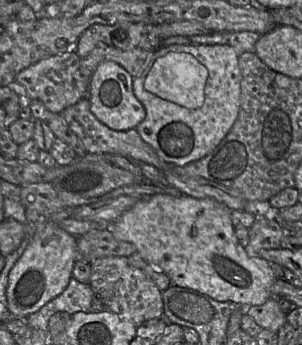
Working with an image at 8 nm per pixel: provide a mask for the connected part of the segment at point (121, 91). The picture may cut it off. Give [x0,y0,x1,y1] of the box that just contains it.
[87,61,146,131]

